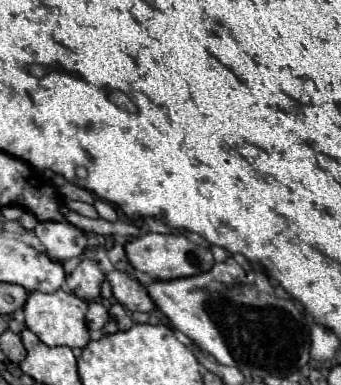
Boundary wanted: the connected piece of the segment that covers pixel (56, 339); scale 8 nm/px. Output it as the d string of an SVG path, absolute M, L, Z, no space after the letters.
M56 290L52 294L44 292L30 292L28 300L24 304L24 316L26 316L26 326L48 346L68 346L68 348L84 348L90 340L90 332L86 328L86 314L88 304L80 300L78 296Z

